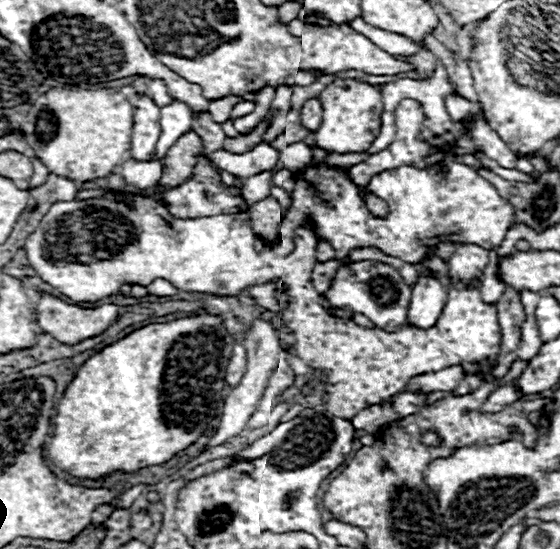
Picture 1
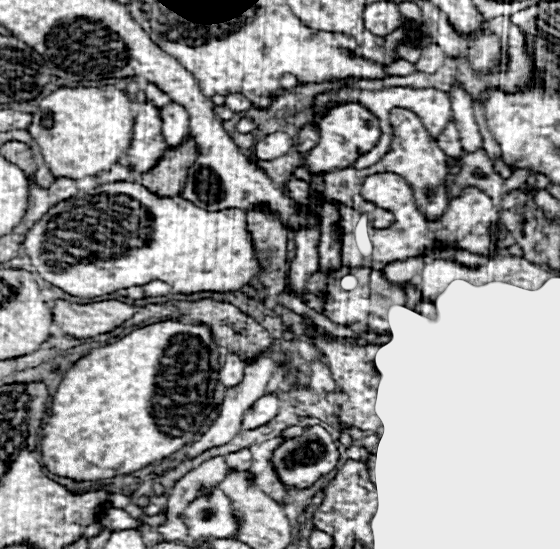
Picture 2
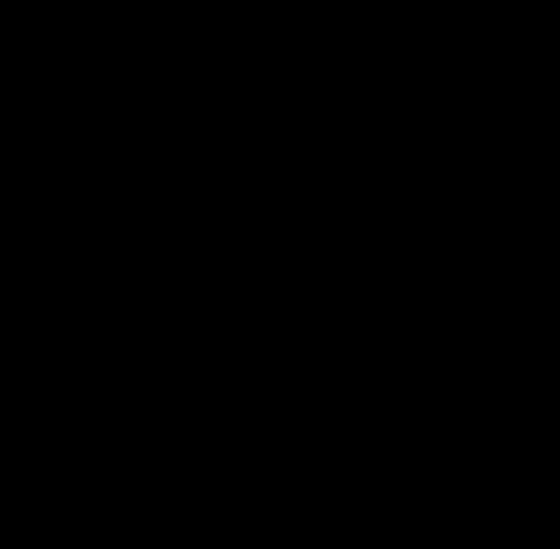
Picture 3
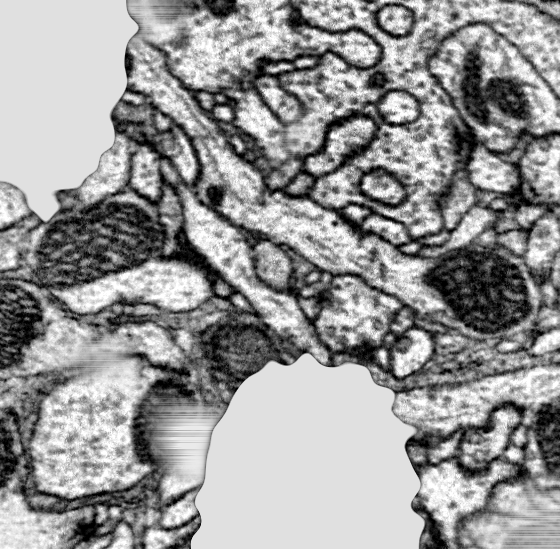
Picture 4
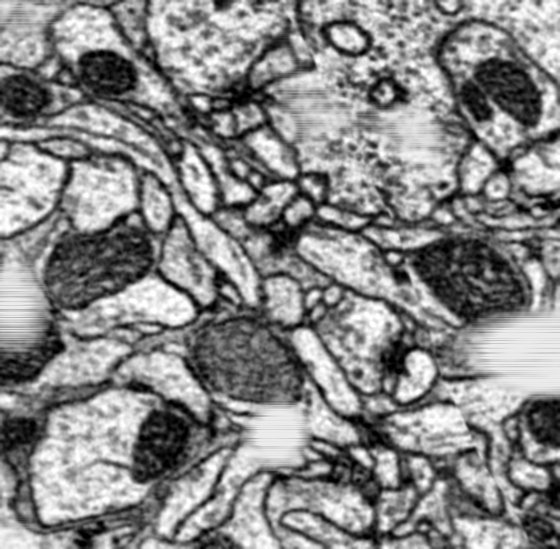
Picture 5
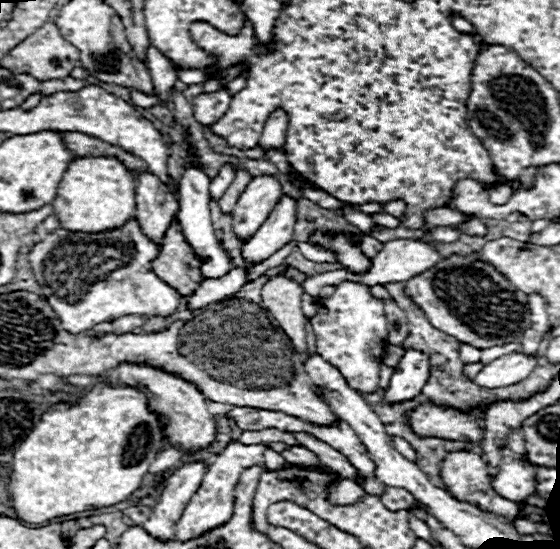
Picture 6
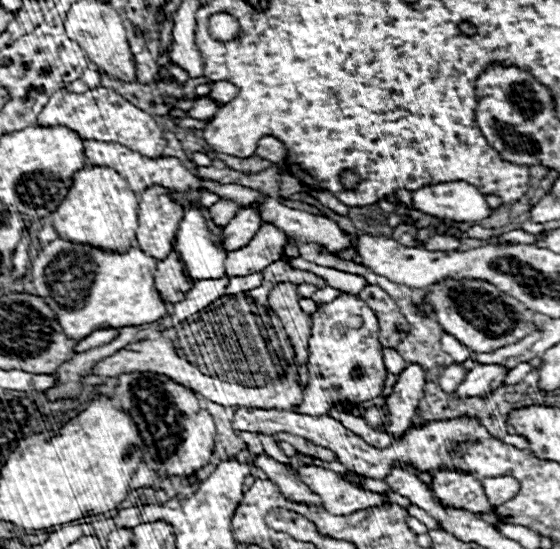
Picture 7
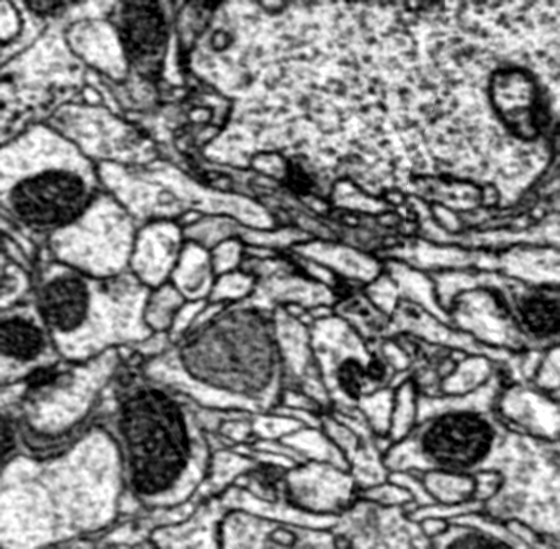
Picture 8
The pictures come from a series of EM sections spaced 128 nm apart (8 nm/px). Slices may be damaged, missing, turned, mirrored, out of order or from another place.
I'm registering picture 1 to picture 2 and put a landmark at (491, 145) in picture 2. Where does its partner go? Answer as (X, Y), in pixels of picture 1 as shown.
(491, 135)

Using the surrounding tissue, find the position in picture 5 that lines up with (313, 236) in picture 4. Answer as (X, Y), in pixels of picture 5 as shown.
(319, 249)

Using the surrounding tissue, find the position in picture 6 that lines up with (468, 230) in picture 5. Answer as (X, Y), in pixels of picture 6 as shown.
(474, 243)

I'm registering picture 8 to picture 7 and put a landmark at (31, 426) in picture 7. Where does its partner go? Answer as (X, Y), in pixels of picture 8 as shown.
(29, 438)

